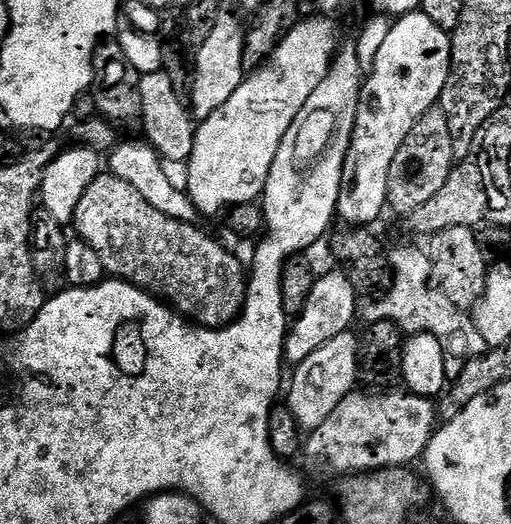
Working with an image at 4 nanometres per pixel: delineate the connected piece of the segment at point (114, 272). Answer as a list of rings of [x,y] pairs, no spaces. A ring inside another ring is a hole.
[[[111,174],[97,176],[95,182],[86,190],[86,194],[82,196],[82,202],[78,204],[74,221],[75,235],[90,246],[94,246],[98,258],[102,258],[102,266],[109,277],[124,280],[127,284],[132,284],[136,288],[141,288],[143,292],[148,292],[150,295],[163,300],[165,304],[171,306],[181,316],[191,320],[194,324],[199,324],[201,328],[227,328],[240,315],[244,306],[244,295],[248,292],[246,268],[245,265],[244,268],[240,265],[240,260],[234,253],[227,252],[218,241],[211,240],[202,229],[195,228],[194,225],[195,223],[187,220],[170,218],[166,214],[162,214],[162,210],[154,210],[154,206],[150,206],[150,202],[146,202],[146,198],[142,198],[142,194],[138,194],[138,190],[134,190],[134,186],[130,186],[130,182],[122,182],[122,178]]]

